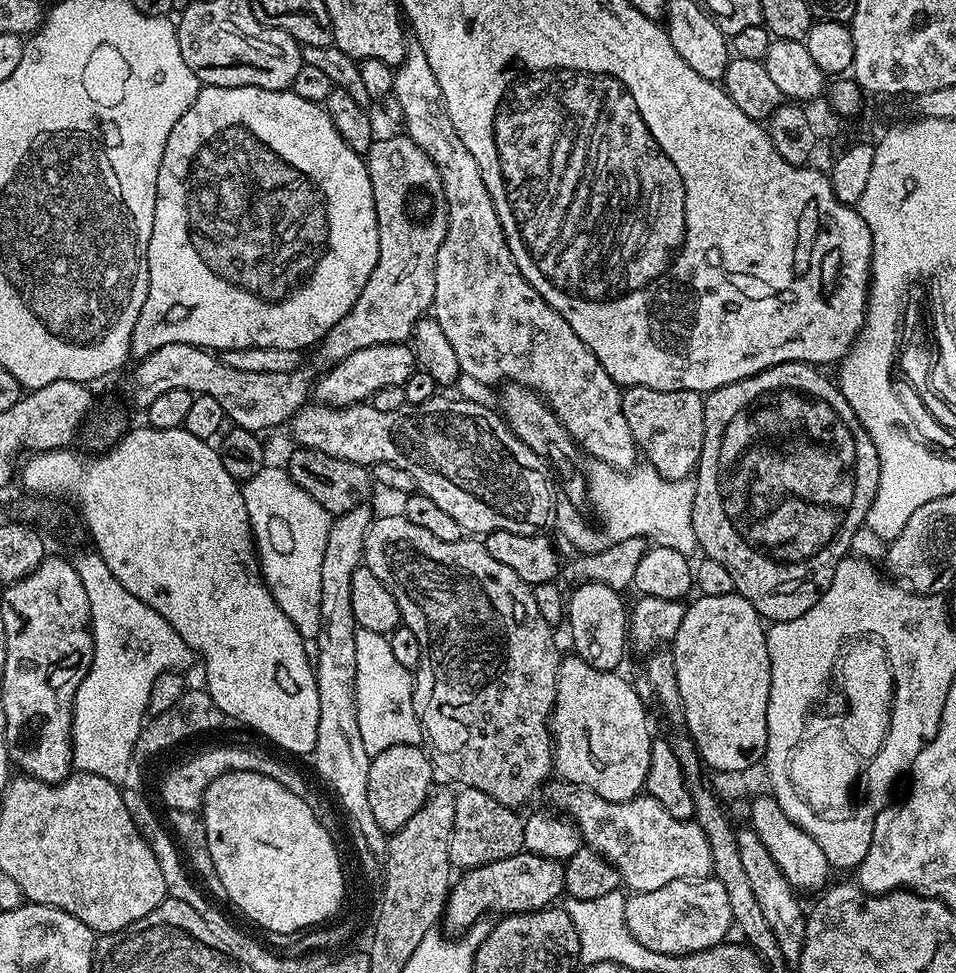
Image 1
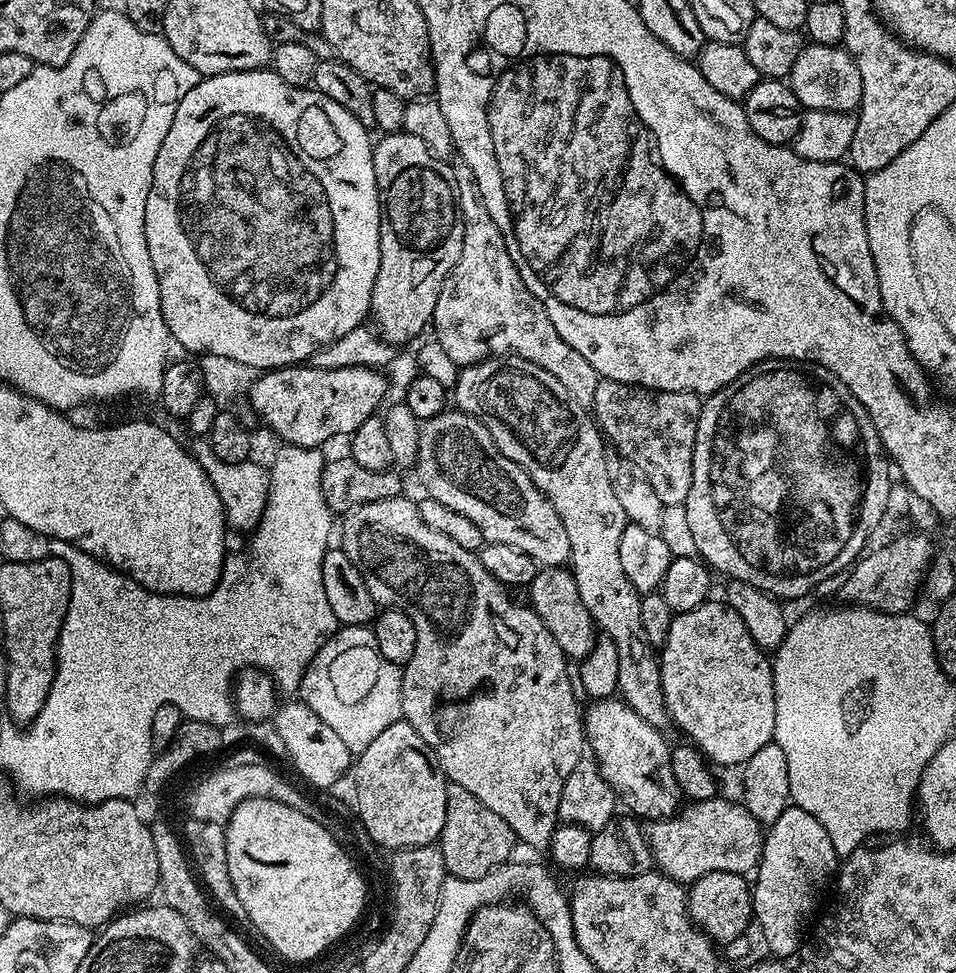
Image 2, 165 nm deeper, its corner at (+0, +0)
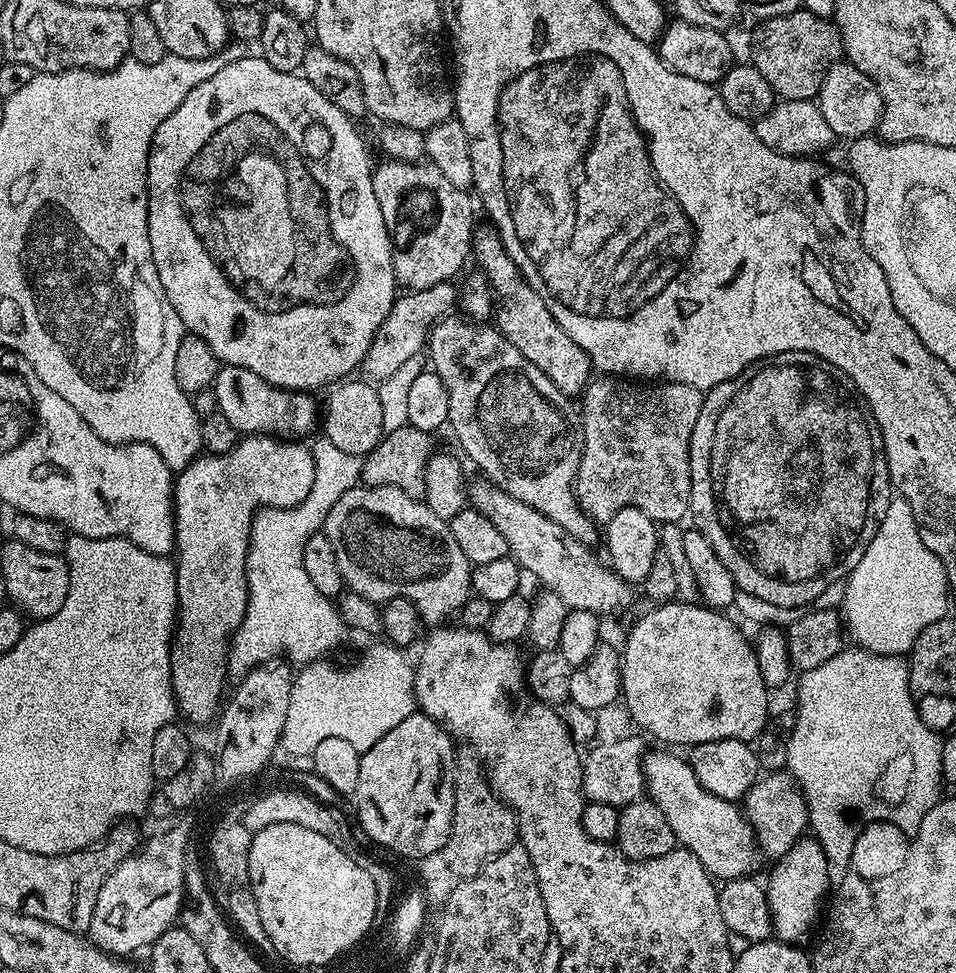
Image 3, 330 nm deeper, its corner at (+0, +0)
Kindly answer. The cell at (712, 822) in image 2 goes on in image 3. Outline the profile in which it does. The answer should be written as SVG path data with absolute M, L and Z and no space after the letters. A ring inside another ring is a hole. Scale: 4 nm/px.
M787 770L769 771L761 775L756 784L744 795L742 801L744 815L752 824L756 847L765 857L779 858L800 840L805 839L808 827L808 807L806 798L791 772Z

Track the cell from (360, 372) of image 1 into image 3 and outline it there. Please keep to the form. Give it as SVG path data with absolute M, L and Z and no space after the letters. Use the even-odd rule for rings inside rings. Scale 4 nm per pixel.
M225 364L212 384L216 396L216 411L234 426L238 434L271 434L277 438L308 438L312 427L318 424L318 400L306 392L289 392L275 388L242 366ZM309 435L309 436L308 436ZM308 436L308 437L304 437Z

